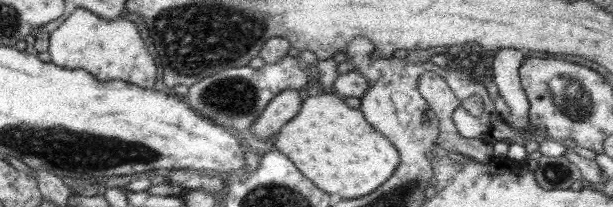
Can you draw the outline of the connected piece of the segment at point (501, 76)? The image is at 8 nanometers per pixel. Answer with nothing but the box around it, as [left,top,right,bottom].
[490,48,530,129]

